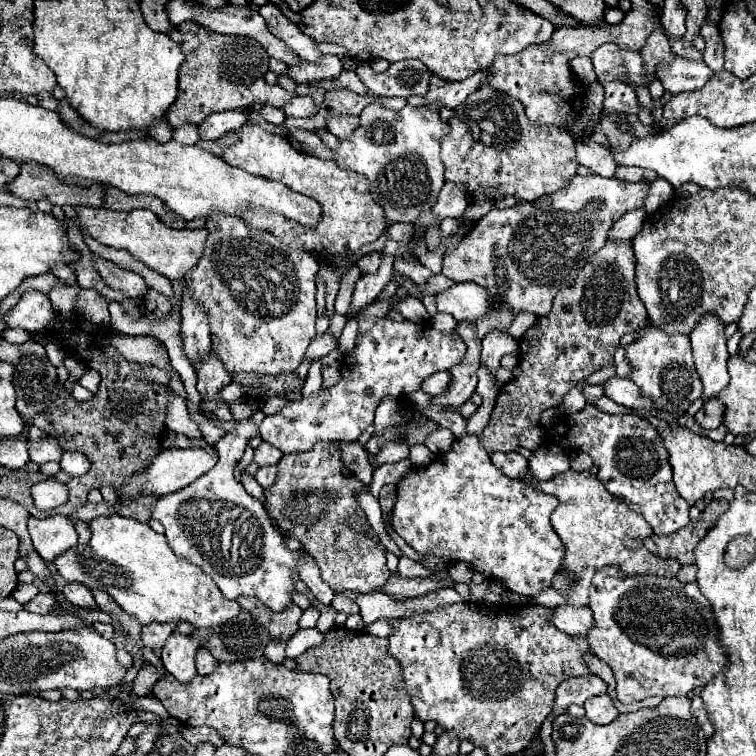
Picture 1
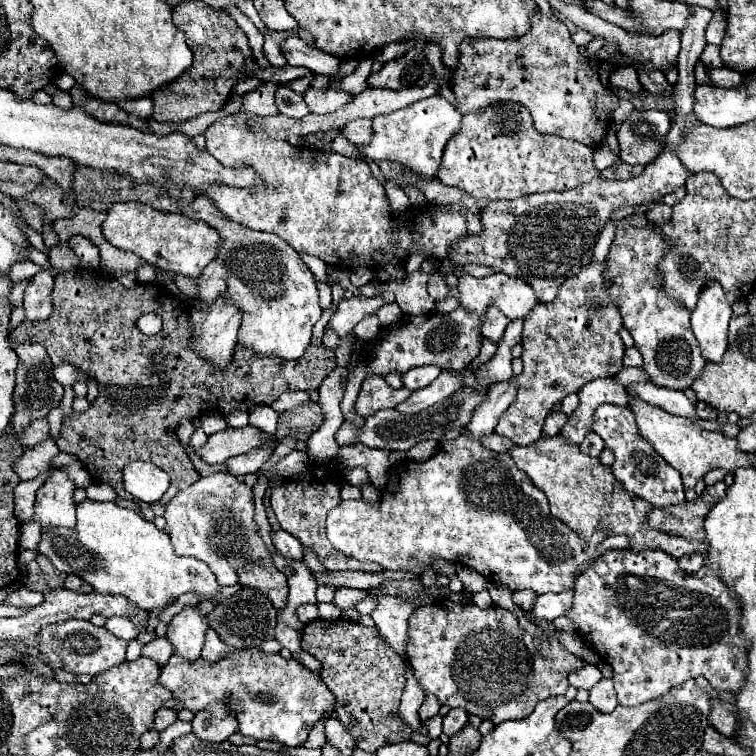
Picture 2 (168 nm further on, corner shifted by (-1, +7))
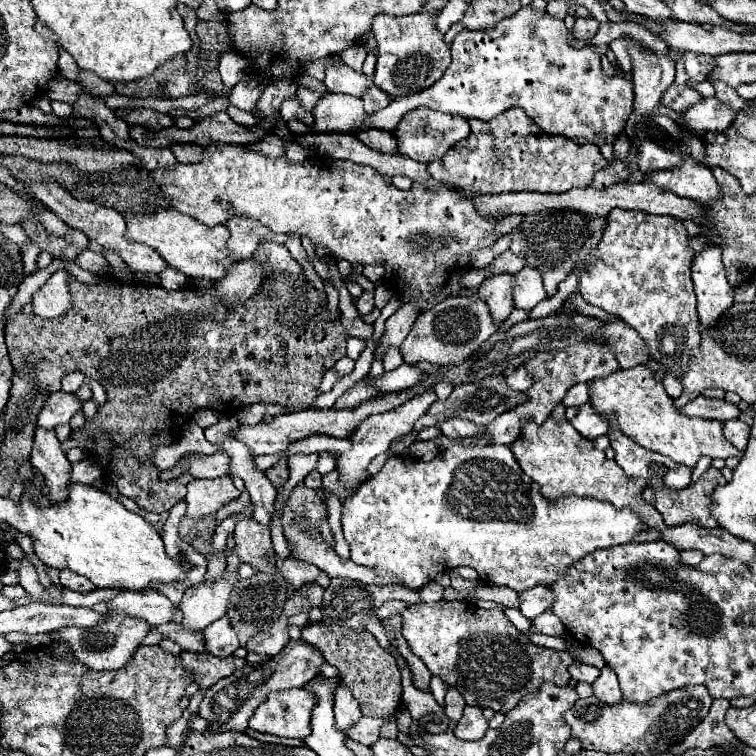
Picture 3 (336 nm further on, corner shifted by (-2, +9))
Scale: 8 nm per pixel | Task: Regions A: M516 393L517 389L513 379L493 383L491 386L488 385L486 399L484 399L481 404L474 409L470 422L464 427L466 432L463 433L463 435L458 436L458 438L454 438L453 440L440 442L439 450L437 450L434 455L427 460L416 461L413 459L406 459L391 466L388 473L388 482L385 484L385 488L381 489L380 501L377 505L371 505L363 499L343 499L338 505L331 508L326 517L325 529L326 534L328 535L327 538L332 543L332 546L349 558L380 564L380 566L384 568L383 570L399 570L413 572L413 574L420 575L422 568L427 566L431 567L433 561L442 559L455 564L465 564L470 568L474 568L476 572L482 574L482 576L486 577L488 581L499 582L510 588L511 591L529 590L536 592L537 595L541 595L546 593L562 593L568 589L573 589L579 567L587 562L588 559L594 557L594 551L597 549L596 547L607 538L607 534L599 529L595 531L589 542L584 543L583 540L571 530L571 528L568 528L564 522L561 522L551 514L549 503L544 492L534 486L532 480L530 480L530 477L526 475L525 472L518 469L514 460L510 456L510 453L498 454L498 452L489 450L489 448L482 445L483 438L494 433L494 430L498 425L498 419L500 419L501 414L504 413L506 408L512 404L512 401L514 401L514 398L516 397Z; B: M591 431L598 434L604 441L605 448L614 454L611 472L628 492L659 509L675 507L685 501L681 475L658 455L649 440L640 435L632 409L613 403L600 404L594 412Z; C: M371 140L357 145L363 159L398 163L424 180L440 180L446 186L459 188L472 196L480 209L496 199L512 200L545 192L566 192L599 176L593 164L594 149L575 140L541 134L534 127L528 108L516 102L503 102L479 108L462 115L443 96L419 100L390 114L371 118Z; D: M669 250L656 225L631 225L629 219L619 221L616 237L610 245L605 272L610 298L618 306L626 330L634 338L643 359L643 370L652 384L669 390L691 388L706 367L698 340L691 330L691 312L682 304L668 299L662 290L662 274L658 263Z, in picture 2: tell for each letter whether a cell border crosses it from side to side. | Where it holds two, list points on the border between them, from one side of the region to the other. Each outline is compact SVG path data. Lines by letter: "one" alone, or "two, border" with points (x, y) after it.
A: one
B: one
C: two, border (463, 115), (460, 126), (445, 143), (436, 174), (437, 178)
D: one

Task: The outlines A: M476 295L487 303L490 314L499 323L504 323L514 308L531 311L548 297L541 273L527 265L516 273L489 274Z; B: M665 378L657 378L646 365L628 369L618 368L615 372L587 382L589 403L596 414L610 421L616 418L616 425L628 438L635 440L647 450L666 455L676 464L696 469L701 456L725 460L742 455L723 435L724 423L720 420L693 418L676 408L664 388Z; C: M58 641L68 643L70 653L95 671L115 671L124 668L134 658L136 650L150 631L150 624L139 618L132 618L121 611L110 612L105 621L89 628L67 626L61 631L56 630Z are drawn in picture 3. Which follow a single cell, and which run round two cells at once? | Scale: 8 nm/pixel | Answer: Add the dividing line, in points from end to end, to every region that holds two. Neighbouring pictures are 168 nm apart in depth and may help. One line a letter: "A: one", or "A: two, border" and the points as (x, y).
A: two, border (514, 273), (512, 300), (516, 307)
B: one
C: one

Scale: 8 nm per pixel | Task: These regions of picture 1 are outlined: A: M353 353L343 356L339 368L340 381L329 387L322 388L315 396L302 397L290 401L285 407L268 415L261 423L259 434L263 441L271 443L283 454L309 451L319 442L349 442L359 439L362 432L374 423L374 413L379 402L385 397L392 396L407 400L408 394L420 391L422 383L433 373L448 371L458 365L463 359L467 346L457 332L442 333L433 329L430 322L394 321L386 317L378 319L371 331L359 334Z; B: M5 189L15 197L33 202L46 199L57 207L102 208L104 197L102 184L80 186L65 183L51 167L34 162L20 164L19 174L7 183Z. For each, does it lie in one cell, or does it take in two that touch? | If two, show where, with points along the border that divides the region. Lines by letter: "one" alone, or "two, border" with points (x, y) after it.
A: one
B: one

